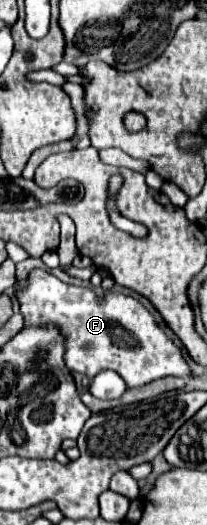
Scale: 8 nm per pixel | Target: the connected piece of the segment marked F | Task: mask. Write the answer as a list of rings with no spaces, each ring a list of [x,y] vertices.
[[[35,269],[29,275],[29,285],[17,293],[25,325],[57,323],[67,337],[65,361],[69,371],[95,377],[99,371],[117,371],[129,387],[141,387],[161,377],[191,379],[189,363],[183,351],[157,325],[153,313],[137,299],[107,291],[99,297],[89,287],[67,285],[55,275]]]

